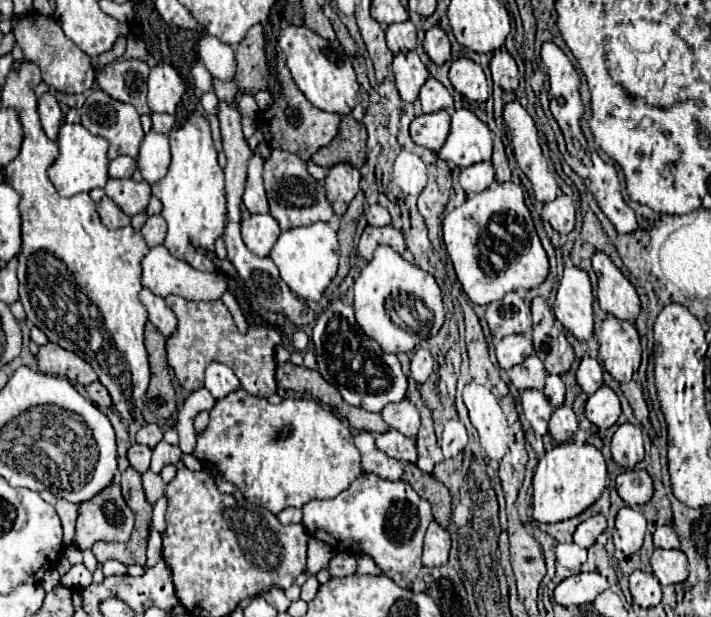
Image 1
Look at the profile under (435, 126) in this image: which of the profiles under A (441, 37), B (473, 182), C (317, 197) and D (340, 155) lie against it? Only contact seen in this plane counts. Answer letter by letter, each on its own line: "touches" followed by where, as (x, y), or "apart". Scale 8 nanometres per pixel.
A: apart
B: apart
C: apart
D: apart

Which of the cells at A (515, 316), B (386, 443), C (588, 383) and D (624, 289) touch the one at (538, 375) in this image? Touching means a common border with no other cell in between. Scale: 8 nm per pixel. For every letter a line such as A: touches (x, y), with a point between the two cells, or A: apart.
A: apart
B: apart
C: apart
D: apart

